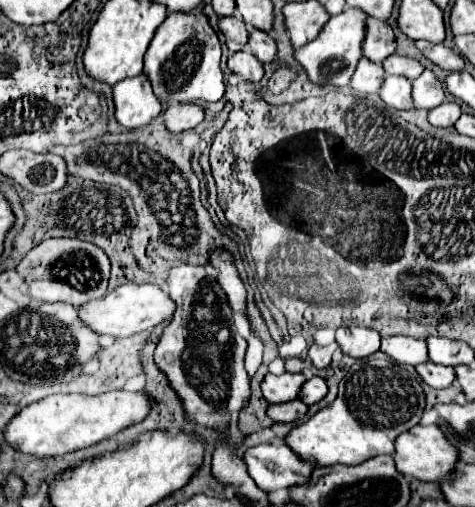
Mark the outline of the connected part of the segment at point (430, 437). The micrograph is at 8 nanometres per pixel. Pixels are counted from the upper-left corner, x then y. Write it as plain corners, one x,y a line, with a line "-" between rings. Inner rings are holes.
416,425
416,427
400,433
396,437
394,447
396,447
396,451
394,451
396,469
404,477
410,477
410,479
414,477
420,481
440,481
440,479
452,475
452,471
458,465
456,449
450,445
450,441
444,437
444,433
436,425

